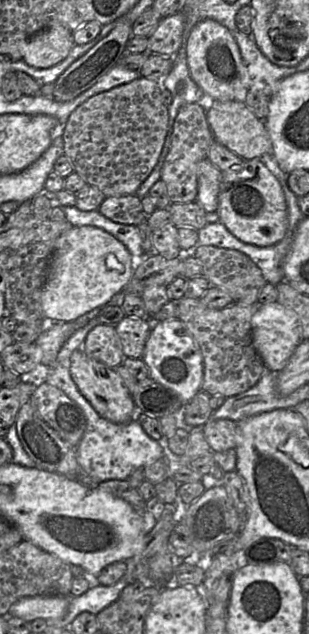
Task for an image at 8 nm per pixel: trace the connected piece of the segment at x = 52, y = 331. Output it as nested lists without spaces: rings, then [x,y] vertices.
[[[94,308],[73,321],[52,320],[44,318],[41,322],[41,332],[35,341],[41,351],[40,364],[45,366],[56,365],[57,355],[67,339],[78,329],[96,318],[101,308]]]

